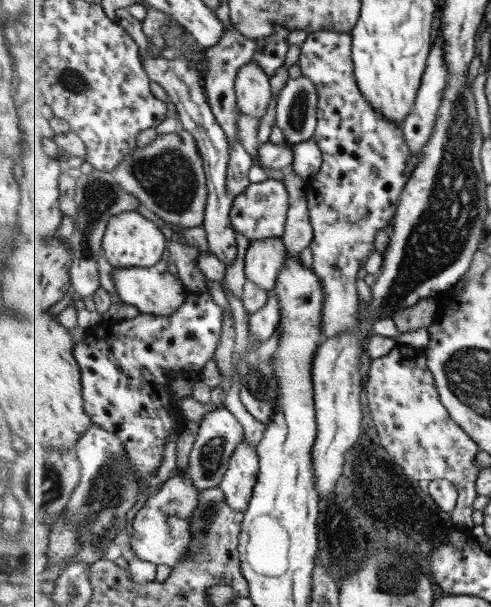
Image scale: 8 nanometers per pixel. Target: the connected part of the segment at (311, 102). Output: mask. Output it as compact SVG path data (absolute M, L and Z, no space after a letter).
M302 74L296 79L289 79L286 88L281 90L275 106L275 124L282 130L284 140L289 144L297 145L315 138L318 124L318 105L318 91L310 77Z

